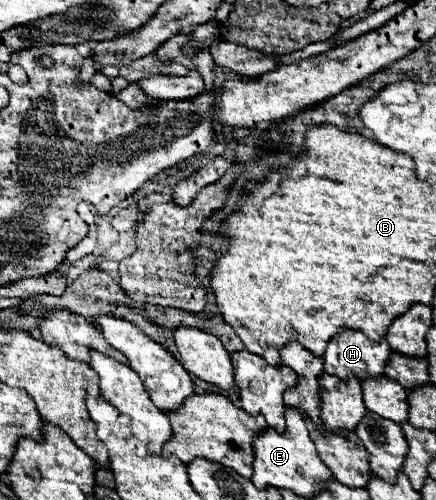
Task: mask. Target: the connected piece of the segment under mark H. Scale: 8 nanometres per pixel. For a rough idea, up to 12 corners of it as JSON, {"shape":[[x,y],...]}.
{"shape":[[342,328],[324,352],[340,378],[380,376],[390,346]]}

